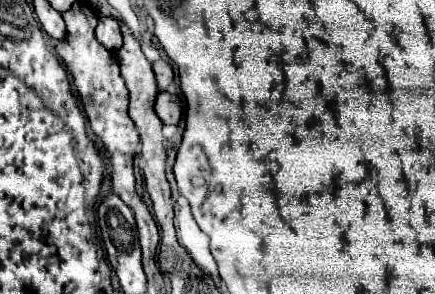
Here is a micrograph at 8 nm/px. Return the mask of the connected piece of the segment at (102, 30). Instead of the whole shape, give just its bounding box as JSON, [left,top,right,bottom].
[95,16,123,52]

